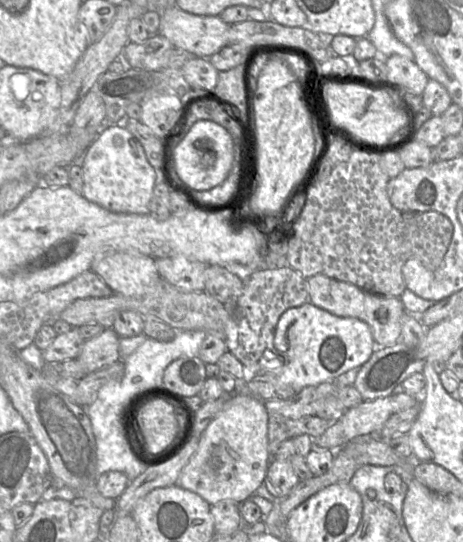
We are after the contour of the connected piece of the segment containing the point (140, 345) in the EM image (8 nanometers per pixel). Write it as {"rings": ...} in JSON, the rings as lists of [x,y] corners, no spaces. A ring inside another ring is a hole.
{"rings":[[[176,330],[175,337],[170,341],[158,341],[141,333],[132,337],[120,337],[120,360],[125,366],[124,376],[120,381],[110,381],[102,386],[96,400],[84,407],[88,414],[96,442],[96,475],[108,471],[124,473],[129,482],[138,477],[145,469],[131,452],[124,436],[121,414],[131,397],[150,387],[163,385],[165,369],[176,359],[198,357],[201,345],[208,333],[204,330]]]}

